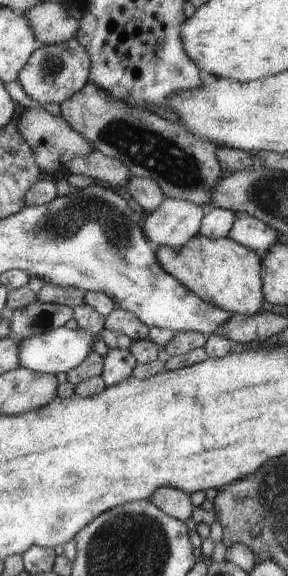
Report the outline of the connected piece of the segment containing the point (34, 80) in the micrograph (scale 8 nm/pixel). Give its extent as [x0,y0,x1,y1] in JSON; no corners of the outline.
[17,35,91,106]

